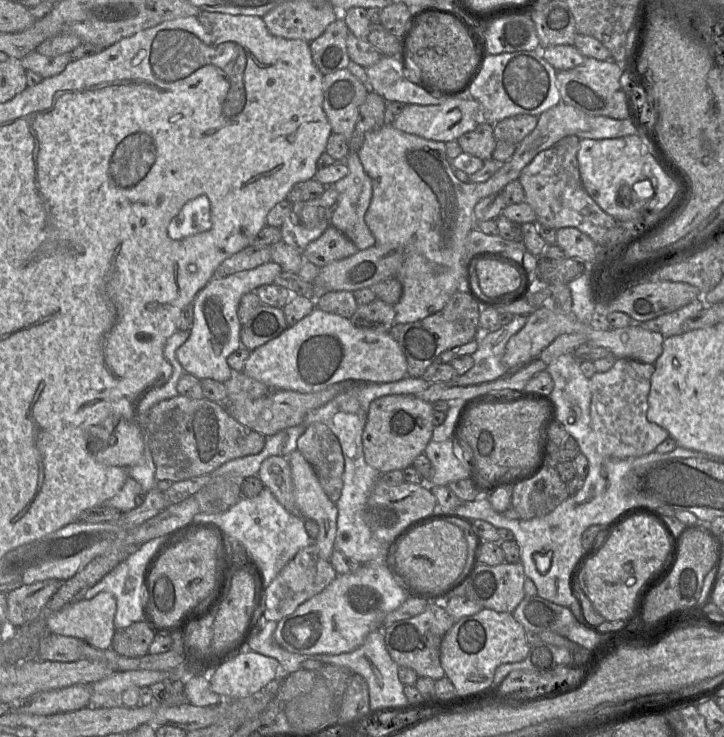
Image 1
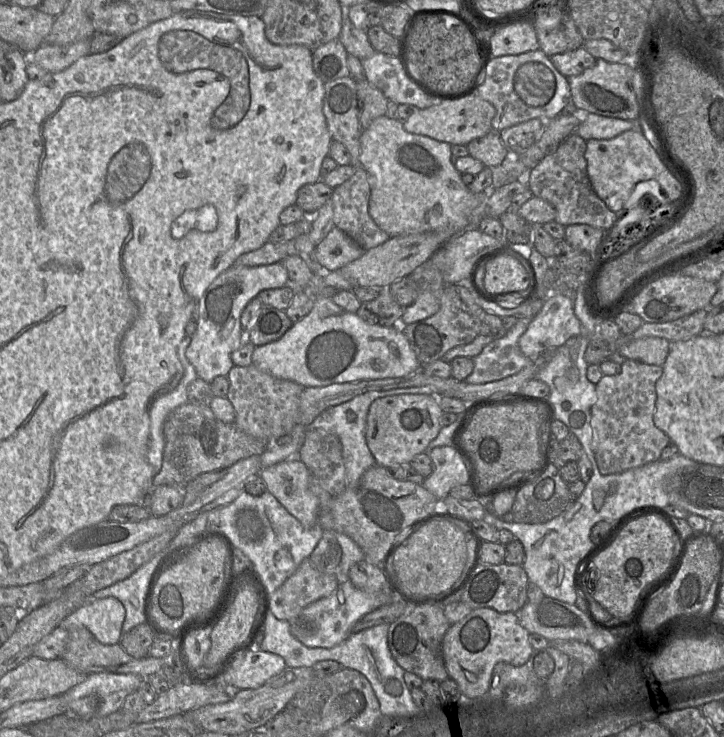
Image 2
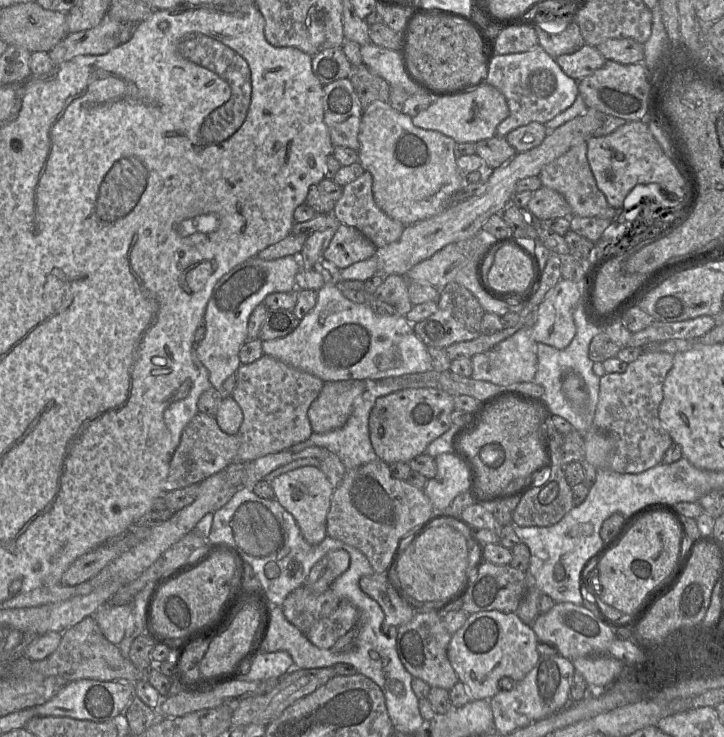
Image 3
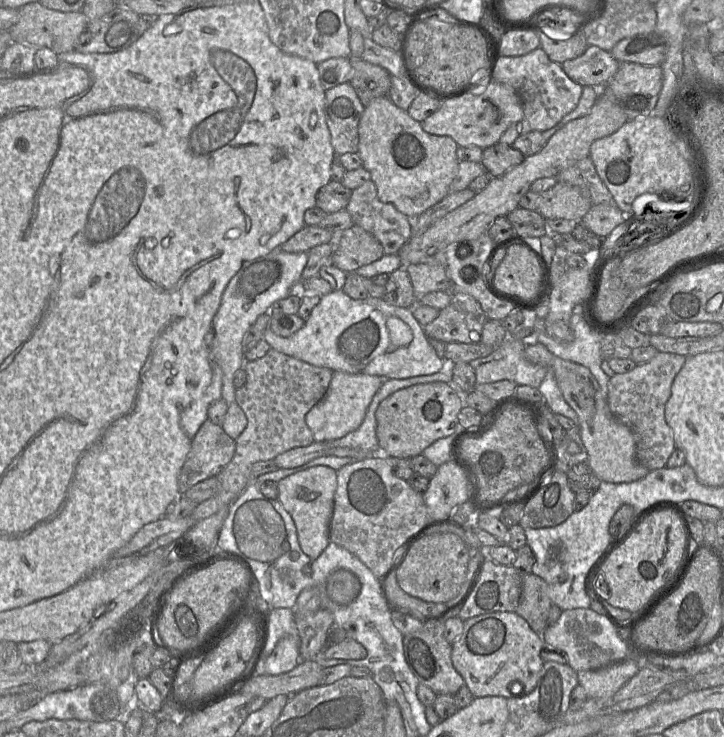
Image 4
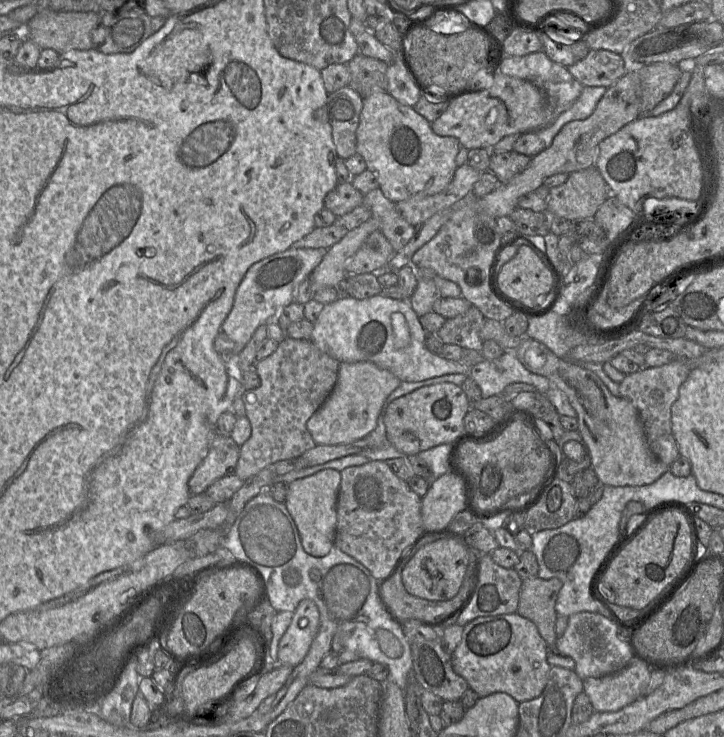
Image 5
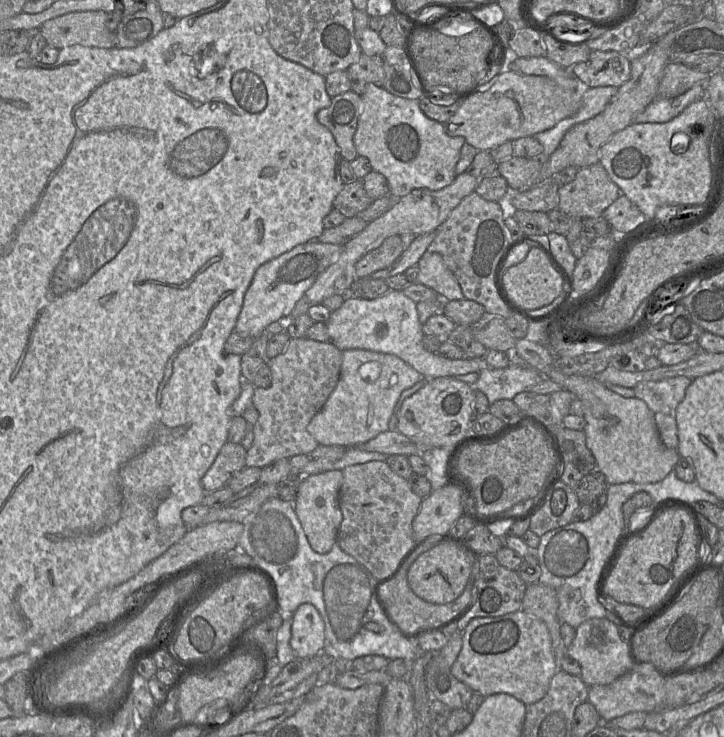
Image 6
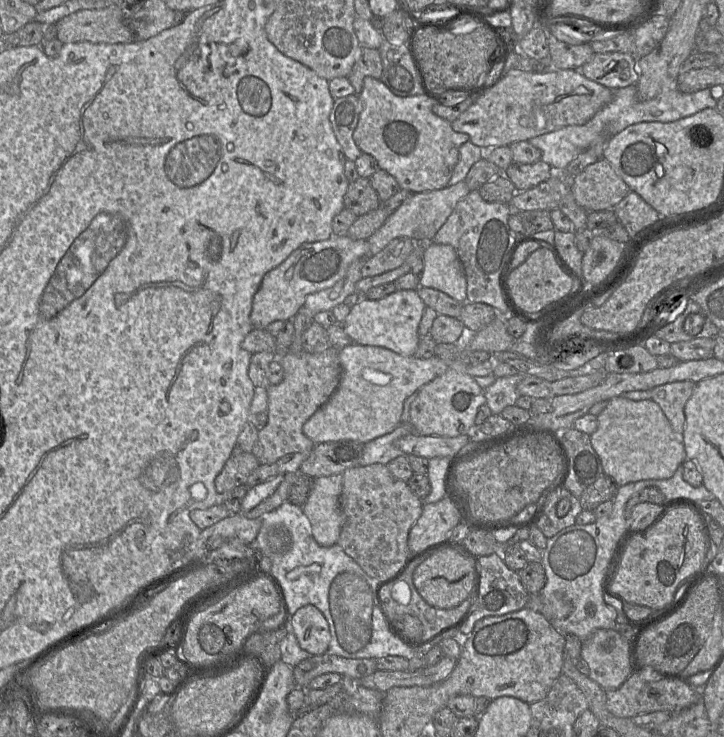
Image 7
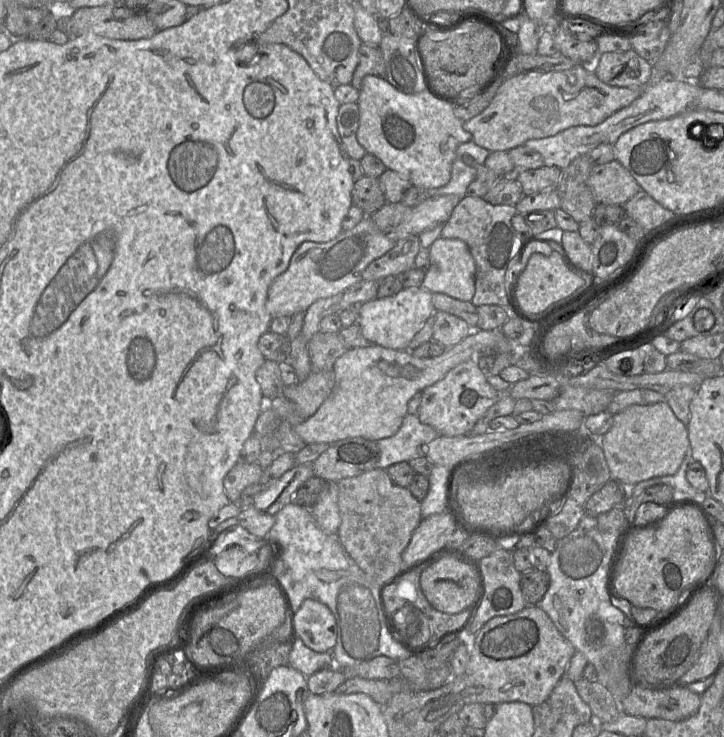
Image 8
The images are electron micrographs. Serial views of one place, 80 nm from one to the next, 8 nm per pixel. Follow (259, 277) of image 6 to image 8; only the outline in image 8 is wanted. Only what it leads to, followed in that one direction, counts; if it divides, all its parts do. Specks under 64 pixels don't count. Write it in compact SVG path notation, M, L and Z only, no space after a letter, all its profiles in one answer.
M365 216L353 229L342 231L329 242L303 242L293 253L288 268L269 286L266 311L272 318L291 317L298 312L304 313L319 299L343 293L359 282L365 268L391 250L396 242L377 228L371 216Z

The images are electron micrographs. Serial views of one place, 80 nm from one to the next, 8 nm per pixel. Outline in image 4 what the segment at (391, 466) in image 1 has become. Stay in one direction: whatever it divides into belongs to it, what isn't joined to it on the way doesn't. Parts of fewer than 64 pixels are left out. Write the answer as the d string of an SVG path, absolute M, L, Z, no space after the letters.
M444 382L413 385L402 388L380 402L376 411L376 436L380 449L388 457L411 459L422 455L423 451L436 440L464 433L458 423L457 415L463 407L463 396L454 389L454 385Z

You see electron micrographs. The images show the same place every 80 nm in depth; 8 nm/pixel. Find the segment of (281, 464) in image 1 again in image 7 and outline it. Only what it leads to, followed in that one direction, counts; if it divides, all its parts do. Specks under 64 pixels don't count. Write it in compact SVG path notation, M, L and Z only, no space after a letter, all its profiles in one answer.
M342 474L314 478L311 494L302 506L311 523L313 537L323 547L338 543L346 522L346 515L340 504L342 488Z

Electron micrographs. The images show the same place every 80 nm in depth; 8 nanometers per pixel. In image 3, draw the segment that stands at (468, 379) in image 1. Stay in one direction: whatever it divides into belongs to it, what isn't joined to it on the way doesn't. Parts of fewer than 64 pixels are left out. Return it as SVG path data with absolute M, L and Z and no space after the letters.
M520 329L489 350L472 356L474 380L491 382L501 387L513 387L522 382L532 382L537 371L537 343L530 338L530 329Z

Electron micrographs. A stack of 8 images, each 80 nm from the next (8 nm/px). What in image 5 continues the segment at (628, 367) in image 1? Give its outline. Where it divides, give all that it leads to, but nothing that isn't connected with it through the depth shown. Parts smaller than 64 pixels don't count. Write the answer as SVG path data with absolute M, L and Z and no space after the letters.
M676 358L662 366L641 368L635 373L626 375L619 383L620 396L629 400L639 412L651 452L668 466L680 456L672 433L671 408L678 398L680 386L689 373L686 361Z

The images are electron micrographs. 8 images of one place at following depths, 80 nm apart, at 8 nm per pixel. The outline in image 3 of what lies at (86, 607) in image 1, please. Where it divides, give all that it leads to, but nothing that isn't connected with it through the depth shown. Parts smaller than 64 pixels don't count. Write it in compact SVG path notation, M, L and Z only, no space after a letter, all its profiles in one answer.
M106 603L93 615L105 638L112 644L118 645L124 637L126 622L132 607Z

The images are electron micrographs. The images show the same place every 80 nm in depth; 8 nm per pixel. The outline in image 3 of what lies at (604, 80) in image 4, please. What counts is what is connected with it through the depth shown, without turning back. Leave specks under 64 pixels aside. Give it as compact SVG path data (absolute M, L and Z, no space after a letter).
M587 44L574 53L560 55L555 60L563 72L575 80L592 74L607 61L596 47Z

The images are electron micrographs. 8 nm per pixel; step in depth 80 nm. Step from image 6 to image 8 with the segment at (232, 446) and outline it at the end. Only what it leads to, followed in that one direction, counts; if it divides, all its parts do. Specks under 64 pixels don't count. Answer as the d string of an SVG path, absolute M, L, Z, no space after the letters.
M237 462L227 473L223 482L224 490L230 502L239 506L242 491L248 486L256 484L260 480L263 470L258 462Z

